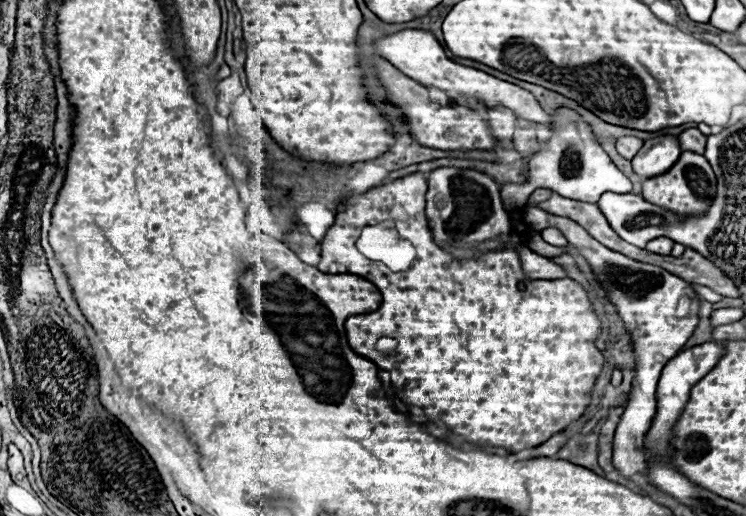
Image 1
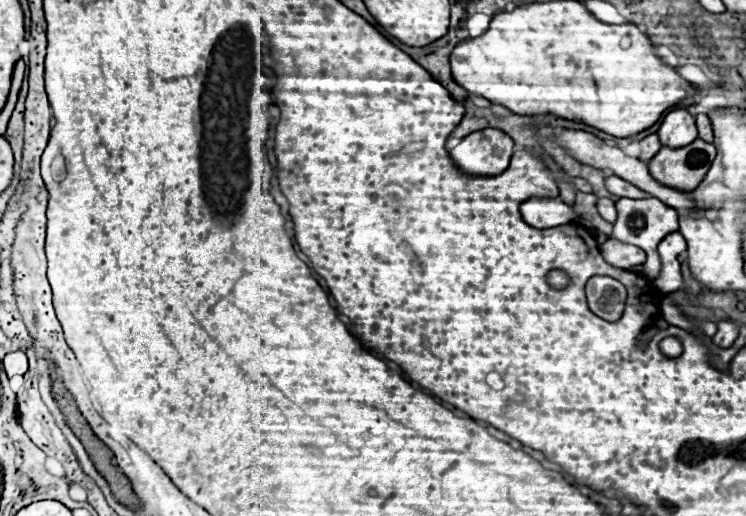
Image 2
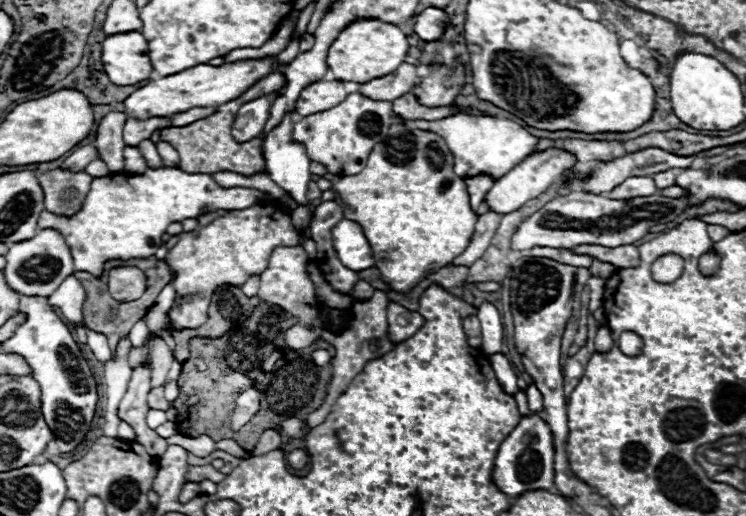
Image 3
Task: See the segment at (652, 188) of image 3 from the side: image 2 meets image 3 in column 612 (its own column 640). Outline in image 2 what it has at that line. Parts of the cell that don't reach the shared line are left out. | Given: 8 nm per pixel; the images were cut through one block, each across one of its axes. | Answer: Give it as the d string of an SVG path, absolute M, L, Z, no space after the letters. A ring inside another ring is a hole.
M608 176L608 178L606 178L606 186L608 186L608 190L610 190L612 194L616 194L616 196L620 196L620 198L650 198L644 190L632 186L630 182L624 182L624 180L618 178L618 176Z

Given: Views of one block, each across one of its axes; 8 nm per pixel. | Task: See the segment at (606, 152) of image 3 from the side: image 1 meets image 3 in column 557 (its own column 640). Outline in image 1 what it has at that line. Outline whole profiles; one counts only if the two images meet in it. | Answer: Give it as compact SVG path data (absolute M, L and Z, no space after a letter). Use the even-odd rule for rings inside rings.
M622 136L622 138L616 138L614 146L616 146L616 152L618 152L622 158L630 160L630 158L640 150L642 140L640 140L640 138L634 138L634 136Z

